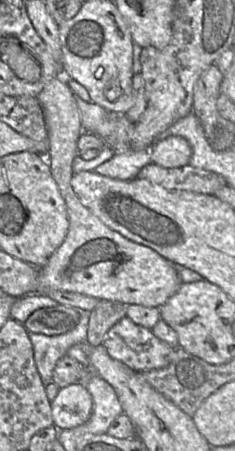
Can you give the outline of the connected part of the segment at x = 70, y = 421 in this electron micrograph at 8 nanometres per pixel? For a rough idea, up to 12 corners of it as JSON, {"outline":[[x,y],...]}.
{"outline":[[79,383],[60,388],[51,402],[55,428],[87,422],[93,400]]}

